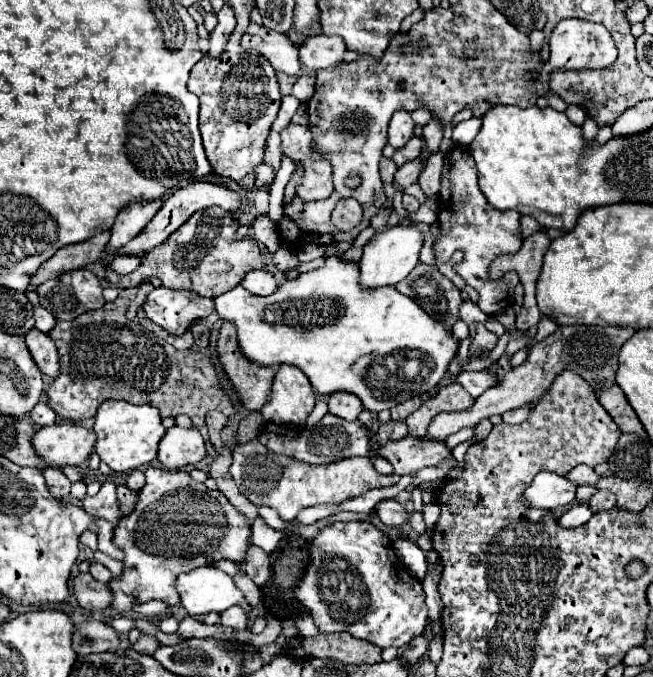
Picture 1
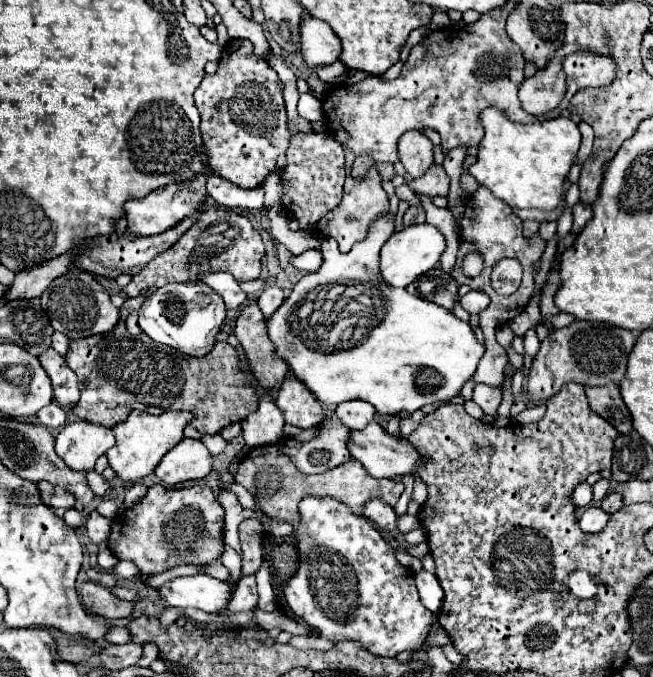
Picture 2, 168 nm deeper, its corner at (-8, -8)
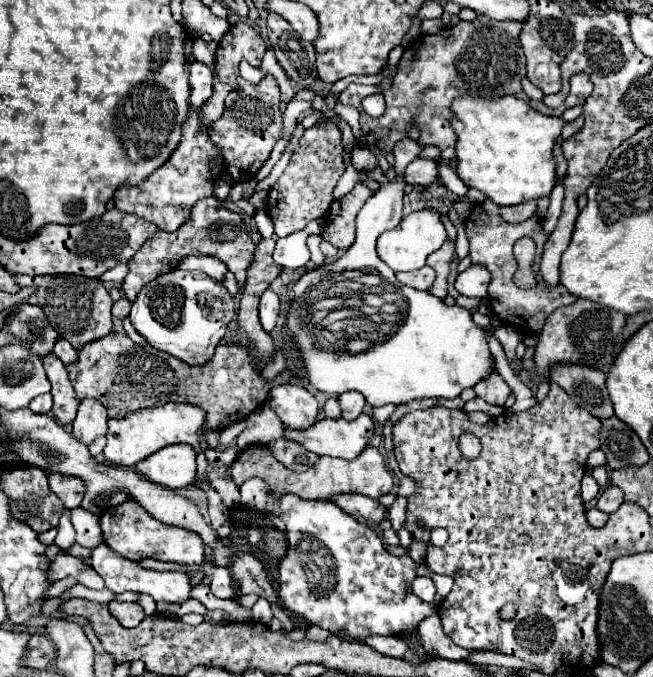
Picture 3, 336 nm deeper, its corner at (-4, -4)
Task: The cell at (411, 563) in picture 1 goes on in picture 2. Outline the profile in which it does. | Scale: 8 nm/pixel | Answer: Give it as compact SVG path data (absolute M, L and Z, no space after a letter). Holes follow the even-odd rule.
M421 570L421 572L415 574L415 584L417 584L423 606L431 612L439 612L441 600L443 600L443 590L439 586L437 576L429 574L427 570Z

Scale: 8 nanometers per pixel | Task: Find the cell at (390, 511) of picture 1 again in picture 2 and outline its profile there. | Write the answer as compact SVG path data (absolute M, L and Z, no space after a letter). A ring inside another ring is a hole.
M369 500L367 506L365 506L365 516L377 528L381 528L385 532L391 532L391 530L397 528L397 514L395 514L395 510L389 504L381 502L381 500Z

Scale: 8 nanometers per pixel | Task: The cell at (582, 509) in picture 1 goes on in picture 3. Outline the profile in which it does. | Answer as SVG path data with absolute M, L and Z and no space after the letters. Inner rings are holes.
M591 508L591 510L587 510L587 520L589 520L589 524L593 528L601 528L607 522L607 514L601 512L601 510L597 510L597 508Z

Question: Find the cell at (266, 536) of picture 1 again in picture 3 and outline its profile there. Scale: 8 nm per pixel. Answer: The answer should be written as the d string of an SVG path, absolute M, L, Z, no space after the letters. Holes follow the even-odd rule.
M259 598L259 600L255 602L255 606L251 608L251 612L253 612L253 620L263 622L263 624L269 624L269 620L273 618L271 604L269 604L267 600L263 600L263 598Z

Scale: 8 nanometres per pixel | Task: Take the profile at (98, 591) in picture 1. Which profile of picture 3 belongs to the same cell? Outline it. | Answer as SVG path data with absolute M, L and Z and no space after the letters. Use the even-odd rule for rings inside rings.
M111 602L109 604L109 612L125 626L125 628L133 628L139 626L141 620L145 618L145 612L139 604L129 604L129 602Z

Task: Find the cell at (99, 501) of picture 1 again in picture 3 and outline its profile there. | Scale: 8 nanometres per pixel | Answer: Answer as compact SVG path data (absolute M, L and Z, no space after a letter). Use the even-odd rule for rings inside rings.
M83 508L71 510L71 524L75 528L77 544L93 550L103 542L99 516L91 514L89 510L83 510Z

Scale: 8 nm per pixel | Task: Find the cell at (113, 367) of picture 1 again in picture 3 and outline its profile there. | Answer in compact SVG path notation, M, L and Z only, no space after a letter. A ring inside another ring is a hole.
M125 298L117 300L115 302L115 332L107 334L101 340L95 340L91 344L85 344L79 350L79 360L75 364L69 364L67 366L69 380L73 382L73 388L77 392L77 398L79 400L83 400L83 398L99 400L107 408L109 418L121 418L127 412L141 410L141 408L163 406L167 402L189 402L189 404L195 404L195 406L199 406L199 408L203 408L207 412L207 424L209 424L209 428L221 430L221 428L227 428L233 422L245 420L253 410L257 410L257 408L261 408L265 404L270 387L288 383L293 376L293 372L286 369L273 381L265 382L261 378L261 374L255 372L255 368L251 364L249 350L245 346L236 344L219 344L217 350L215 350L215 354L213 354L213 358L205 366L189 366L189 364L183 364L181 360L173 358L173 356L169 356L165 352L159 352L159 350L151 348L149 344L137 346L135 342L129 340L129 336L123 330L123 324L121 324L121 320L129 316L129 310L131 310L131 302L129 300L125 300Z

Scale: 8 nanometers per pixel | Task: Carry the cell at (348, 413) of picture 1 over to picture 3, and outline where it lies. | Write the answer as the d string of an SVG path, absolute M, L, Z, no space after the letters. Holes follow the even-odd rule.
M345 392L339 396L339 402L341 402L345 420L355 420L363 412L363 406L365 406L365 398L359 392Z

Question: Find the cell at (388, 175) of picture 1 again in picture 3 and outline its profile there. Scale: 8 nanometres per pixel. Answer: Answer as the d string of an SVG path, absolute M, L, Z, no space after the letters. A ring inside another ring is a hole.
M355 146L351 152L351 164L357 170L365 170L365 168L375 168L377 166L377 158L373 156L373 152L365 146Z

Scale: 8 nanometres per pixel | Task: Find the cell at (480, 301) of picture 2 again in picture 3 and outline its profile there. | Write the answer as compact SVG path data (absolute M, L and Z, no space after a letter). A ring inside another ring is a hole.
M471 264L467 270L459 272L455 280L455 288L463 296L473 296L473 298L485 298L487 296L487 286L489 286L489 270L479 264Z

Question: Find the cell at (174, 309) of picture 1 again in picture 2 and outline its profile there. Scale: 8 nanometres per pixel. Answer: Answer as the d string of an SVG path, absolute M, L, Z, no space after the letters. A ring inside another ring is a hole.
M171 282L145 298L145 304L139 310L139 326L155 342L177 348L187 356L201 358L213 348L215 336L225 320L225 314L227 308L223 304L223 298L217 292L213 292L207 284Z

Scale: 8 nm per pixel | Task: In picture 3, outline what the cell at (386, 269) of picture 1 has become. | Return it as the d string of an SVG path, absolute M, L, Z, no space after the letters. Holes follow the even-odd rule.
M425 208L425 210L413 212L409 216L403 216L403 220L401 220L401 224L397 228L383 232L379 236L379 240L377 240L377 254L391 270L409 272L409 270L417 270L421 266L425 266L427 256L433 254L435 250L439 250L445 240L447 240L445 224L441 220L439 210Z

